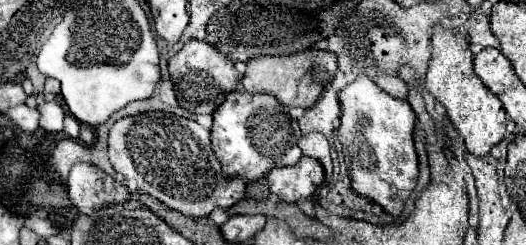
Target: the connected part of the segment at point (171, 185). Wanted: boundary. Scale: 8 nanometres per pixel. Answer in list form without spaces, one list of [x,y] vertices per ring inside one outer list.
[[[158,111],[118,119],[110,129],[108,155],[112,167],[126,181],[134,181],[140,193],[156,197],[186,217],[206,217],[216,207],[228,209],[244,199],[246,183],[222,175],[220,163],[210,149],[210,131],[192,119]]]

